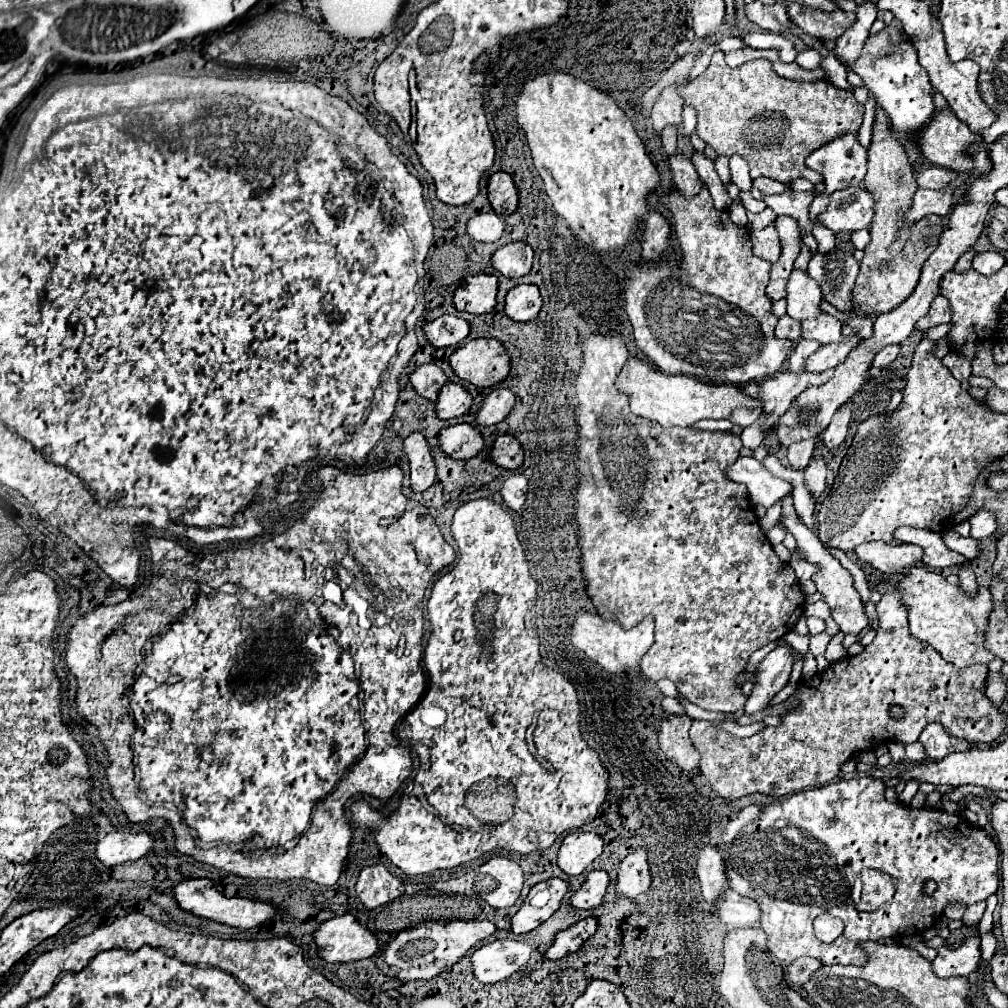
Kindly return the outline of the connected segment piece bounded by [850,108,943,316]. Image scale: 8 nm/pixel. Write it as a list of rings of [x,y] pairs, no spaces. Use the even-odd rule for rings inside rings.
[[[876,108],[876,124],[868,150],[868,174],[864,178],[864,188],[874,196],[874,218],[870,224],[870,242],[864,248],[860,274],[852,290],[852,316],[884,314],[900,306],[914,292],[922,264],[936,250],[938,236],[943,230],[943,218],[938,215],[900,226],[904,214],[910,210],[912,196],[918,190],[918,184],[908,156],[902,144],[892,136],[890,120],[882,108]],[[898,228],[902,228],[902,232],[898,232]],[[892,232],[896,232],[896,236],[892,236]]]

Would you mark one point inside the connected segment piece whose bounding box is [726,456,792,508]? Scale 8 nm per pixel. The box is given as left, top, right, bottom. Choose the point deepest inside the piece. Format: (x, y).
(764, 489)

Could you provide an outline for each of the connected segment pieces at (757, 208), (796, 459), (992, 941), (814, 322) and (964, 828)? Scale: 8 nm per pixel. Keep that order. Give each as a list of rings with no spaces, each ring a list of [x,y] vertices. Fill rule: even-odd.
[[[740,192],[738,194],[738,200],[742,202],[742,206],[748,210],[748,212],[762,212],[766,208],[766,204],[762,200],[754,200],[750,196],[750,192]]]
[[[818,436],[790,444],[788,460],[790,460],[794,470],[804,470],[808,466],[808,462],[810,462],[814,450],[816,450],[816,444],[818,444]]]
[[[984,934],[982,942],[980,942],[980,952],[982,952],[982,960],[978,964],[980,968],[984,968],[988,964],[988,960],[994,954],[994,950],[996,950],[996,938],[994,938],[994,934]]]
[[[820,314],[810,320],[802,320],[802,338],[818,340],[820,344],[838,342],[842,338],[842,322],[830,314]]]
[[[870,776],[830,782],[822,788],[798,792],[780,798],[768,806],[762,806],[760,818],[746,824],[728,844],[724,854],[724,866],[726,866],[728,886],[740,896],[758,902],[762,912],[760,928],[768,936],[770,952],[780,960],[784,968],[802,956],[816,958],[822,964],[862,966],[866,964],[866,952],[860,948],[862,940],[884,940],[884,938],[898,940],[904,936],[922,934],[936,922],[936,918],[944,912],[950,900],[964,902],[970,906],[992,896],[1000,884],[998,848],[984,830],[970,826],[962,816],[948,814],[942,810],[926,806],[914,810],[900,802],[890,804],[884,798],[884,782],[874,780]],[[864,868],[886,872],[896,882],[894,900],[888,906],[872,910],[874,912],[856,910],[858,909],[856,904],[860,902],[862,896],[860,872]],[[926,880],[934,880],[938,884],[932,896],[924,894]],[[824,912],[840,918],[846,924],[842,936],[838,936],[832,944],[822,944],[812,930],[814,918]]]

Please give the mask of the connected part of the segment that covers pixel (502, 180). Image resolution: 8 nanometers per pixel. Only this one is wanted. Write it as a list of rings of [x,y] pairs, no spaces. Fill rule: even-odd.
[[[496,172],[488,180],[488,200],[494,212],[508,216],[518,206],[518,192],[512,178],[506,172]]]

